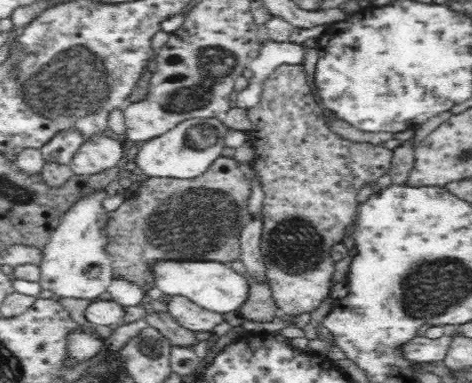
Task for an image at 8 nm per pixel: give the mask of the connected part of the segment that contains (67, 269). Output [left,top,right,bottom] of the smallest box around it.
[39,192,111,299]

